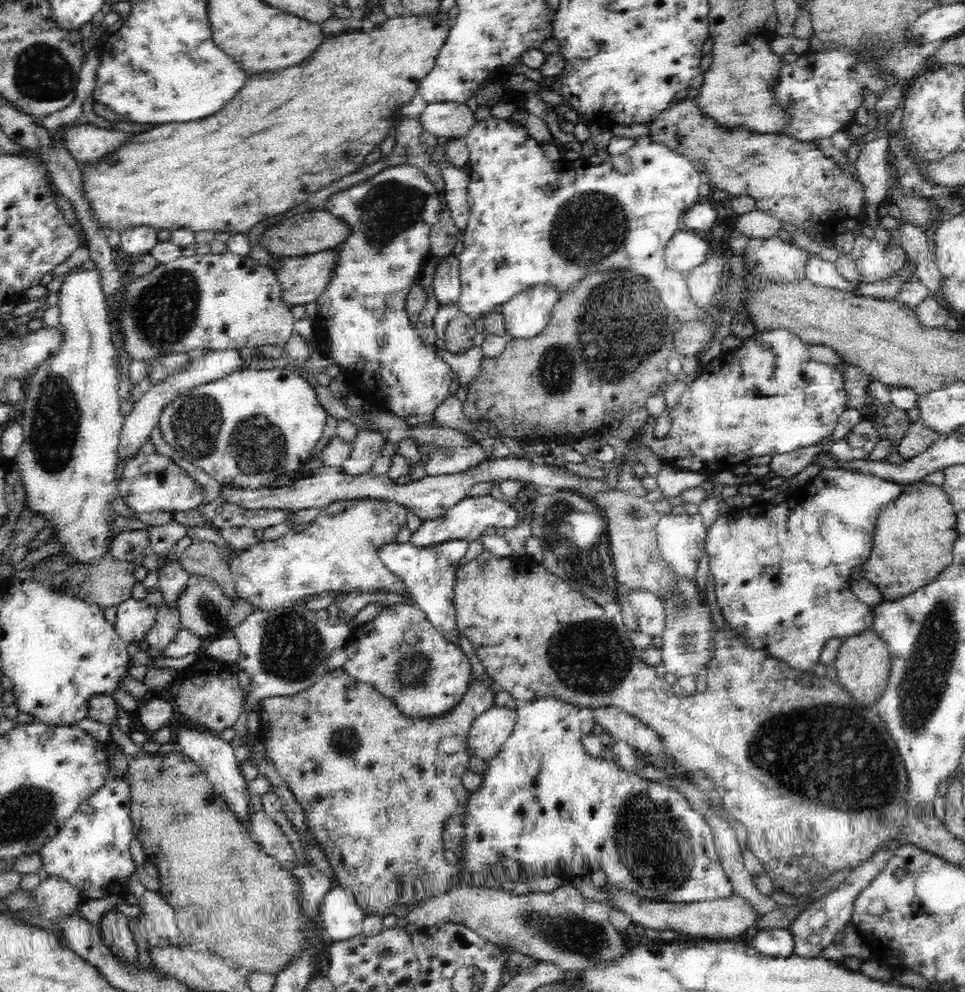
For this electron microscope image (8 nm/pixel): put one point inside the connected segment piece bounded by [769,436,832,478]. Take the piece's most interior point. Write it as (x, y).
(789, 464)

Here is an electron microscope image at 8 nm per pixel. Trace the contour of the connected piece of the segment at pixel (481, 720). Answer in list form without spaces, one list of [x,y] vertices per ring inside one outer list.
[[[493,704],[484,714],[475,718],[466,740],[469,756],[479,756],[485,762],[496,756],[512,734],[516,716],[516,709]]]

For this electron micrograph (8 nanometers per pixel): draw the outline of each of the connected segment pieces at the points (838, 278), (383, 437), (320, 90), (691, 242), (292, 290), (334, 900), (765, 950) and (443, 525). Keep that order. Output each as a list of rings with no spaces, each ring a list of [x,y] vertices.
[[[810,253],[810,260],[806,264],[806,276],[812,284],[824,288],[834,288],[840,291],[854,292],[858,288],[858,282],[848,282],[834,266],[834,263],[823,260],[819,255]]]
[[[358,429],[358,436],[351,444],[350,458],[344,461],[339,470],[344,474],[356,476],[370,471],[372,462],[381,456],[382,447],[389,442],[387,430],[363,430]]]
[[[441,9],[432,18],[428,15],[392,16],[381,24],[366,26],[363,30],[346,31],[334,35],[332,38],[326,38],[324,44],[320,44],[320,48],[316,52],[312,52],[312,56],[308,56],[308,60],[304,60],[302,64],[284,68],[280,72],[262,72],[262,74],[250,76],[248,82],[244,84],[244,88],[214,116],[208,116],[208,118],[196,120],[196,122],[188,122],[188,124],[158,126],[158,128],[152,128],[138,136],[134,134],[128,138],[128,140],[130,138],[134,138],[134,140],[130,140],[128,144],[120,144],[114,152],[108,152],[108,156],[104,156],[102,160],[93,161],[92,164],[78,163],[81,176],[80,190],[81,194],[84,194],[84,198],[90,202],[90,212],[94,210],[92,220],[98,226],[104,224],[106,228],[122,231],[127,230],[128,226],[150,226],[158,230],[168,228],[171,232],[188,229],[194,232],[213,230],[215,233],[247,234],[252,226],[256,226],[261,220],[282,214],[282,212],[306,202],[314,192],[318,192],[321,188],[330,186],[332,182],[336,182],[348,174],[358,172],[364,166],[364,156],[368,156],[384,138],[388,138],[392,132],[392,124],[396,124],[402,118],[401,115],[394,120],[394,114],[412,102],[417,94],[420,80],[434,68],[438,52],[444,46],[444,40],[448,38],[448,28],[451,27],[450,22],[444,18],[446,12]]]
[[[679,230],[665,245],[664,260],[670,270],[690,272],[706,260],[710,250],[710,243],[698,234]]]
[[[326,249],[303,257],[287,258],[284,264],[274,268],[280,281],[281,299],[291,307],[315,302],[325,292],[333,265],[336,264],[336,251]]]
[[[338,884],[324,895],[319,920],[325,936],[330,941],[338,942],[362,933],[365,916],[352,892]]]
[[[790,929],[758,930],[751,945],[762,955],[785,959],[793,955],[794,935]]]
[[[489,494],[484,496],[464,497],[458,504],[449,508],[440,518],[426,520],[416,532],[411,532],[409,542],[416,547],[432,547],[435,544],[447,543],[450,539],[467,540],[469,543],[482,536],[482,532],[494,526],[496,528],[518,527],[518,510],[508,502],[496,499]]]

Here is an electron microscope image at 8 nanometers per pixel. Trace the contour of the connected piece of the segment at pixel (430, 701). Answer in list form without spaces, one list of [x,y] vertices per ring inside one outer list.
[[[416,604],[386,606],[373,620],[351,630],[344,648],[347,660],[341,668],[345,674],[372,685],[384,698],[392,699],[398,711],[413,719],[438,719],[448,714],[462,700],[472,676],[472,665],[462,648],[442,637]]]

